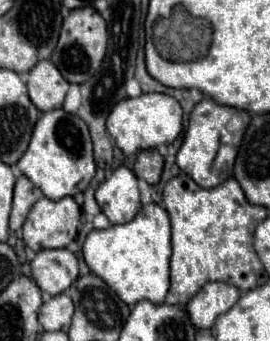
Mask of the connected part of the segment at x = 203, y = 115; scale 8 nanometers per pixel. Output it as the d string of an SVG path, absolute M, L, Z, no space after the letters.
M210 98L198 102L190 114L188 130L184 132L182 146L176 154L176 162L180 170L184 170L202 188L214 188L224 180L232 178L234 158L248 124L250 124L250 114L244 110L220 106Z

